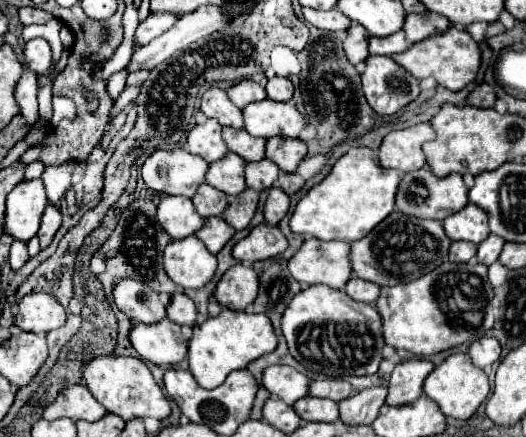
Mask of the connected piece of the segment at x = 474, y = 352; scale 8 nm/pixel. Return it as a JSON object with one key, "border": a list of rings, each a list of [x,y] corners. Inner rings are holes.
{"border":[[[480,337],[480,339],[476,339],[470,345],[468,355],[472,357],[472,361],[474,361],[476,367],[480,367],[480,369],[490,367],[492,363],[496,363],[500,359],[498,339],[494,339],[494,337]]]}

